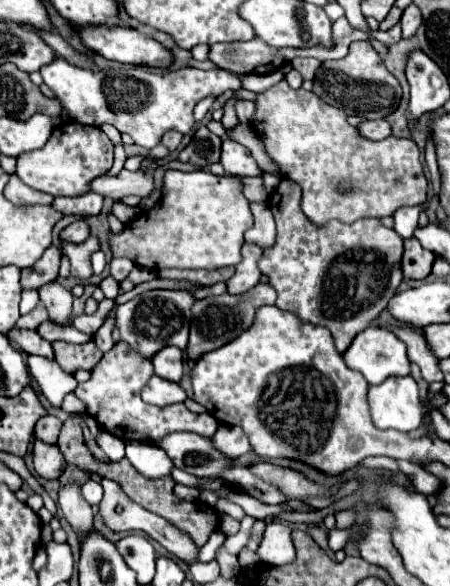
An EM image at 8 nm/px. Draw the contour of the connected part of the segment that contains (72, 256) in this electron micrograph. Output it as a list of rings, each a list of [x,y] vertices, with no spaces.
[[[96,235],[88,237],[88,245],[74,245],[74,243],[62,243],[64,253],[70,259],[70,273],[78,279],[90,277],[92,275],[92,263],[90,263],[90,255],[94,251],[100,251],[100,241]]]

